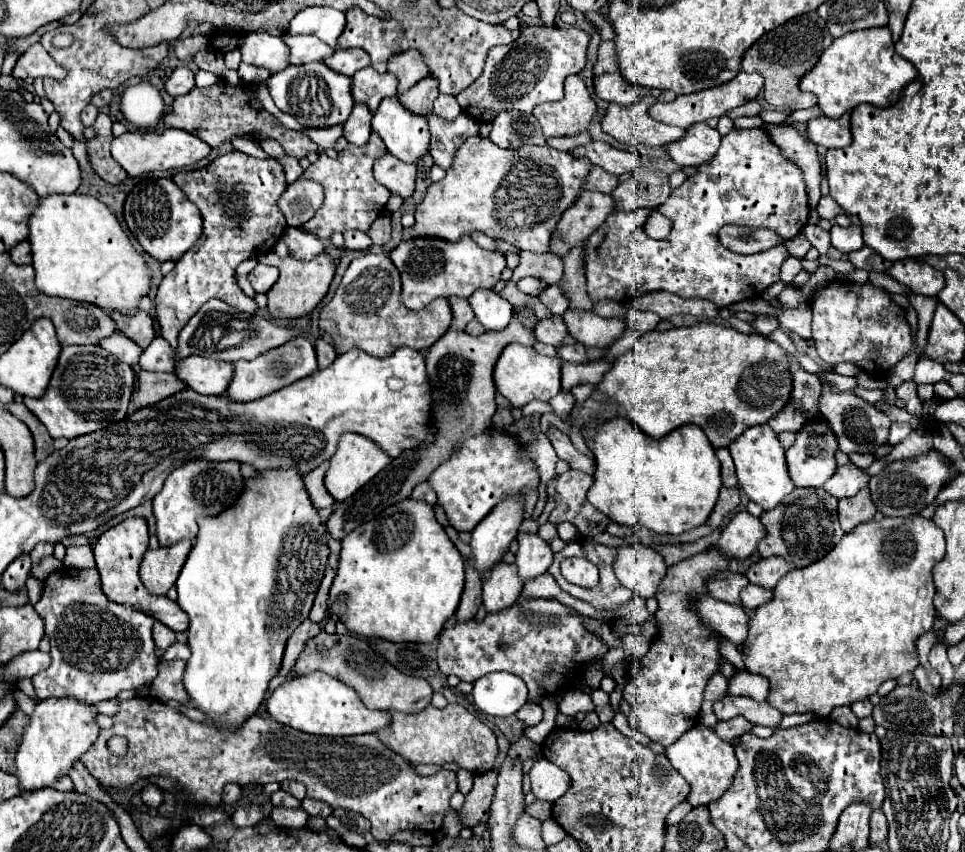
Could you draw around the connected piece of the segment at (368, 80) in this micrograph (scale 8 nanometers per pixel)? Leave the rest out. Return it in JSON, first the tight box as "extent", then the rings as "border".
{"extent":[352,68,398,112],"border":[[[362,68],[352,76],[352,98],[354,102],[366,104],[376,112],[384,98],[394,98],[398,92],[398,80],[392,74],[378,74],[376,70]]]}

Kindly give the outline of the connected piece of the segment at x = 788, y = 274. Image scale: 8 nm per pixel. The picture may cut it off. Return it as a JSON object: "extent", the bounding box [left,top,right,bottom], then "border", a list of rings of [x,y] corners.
{"extent":[782,258,802,284],"border":[[[788,258],[784,264],[782,264],[782,280],[786,284],[792,284],[794,282],[794,276],[802,270],[802,264],[798,258]]]}

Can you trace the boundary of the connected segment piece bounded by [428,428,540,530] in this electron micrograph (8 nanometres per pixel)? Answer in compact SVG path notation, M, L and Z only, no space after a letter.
M488 428L482 434L466 438L460 450L436 468L428 482L434 488L438 504L444 508L452 528L474 530L476 524L482 522L508 496L518 496L518 502L526 506L528 492L540 484L540 470L530 458L522 460L518 454L520 448L512 436L496 428Z

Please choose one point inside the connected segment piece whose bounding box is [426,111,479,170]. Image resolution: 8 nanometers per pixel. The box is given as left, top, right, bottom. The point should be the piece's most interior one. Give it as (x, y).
(447, 135)

